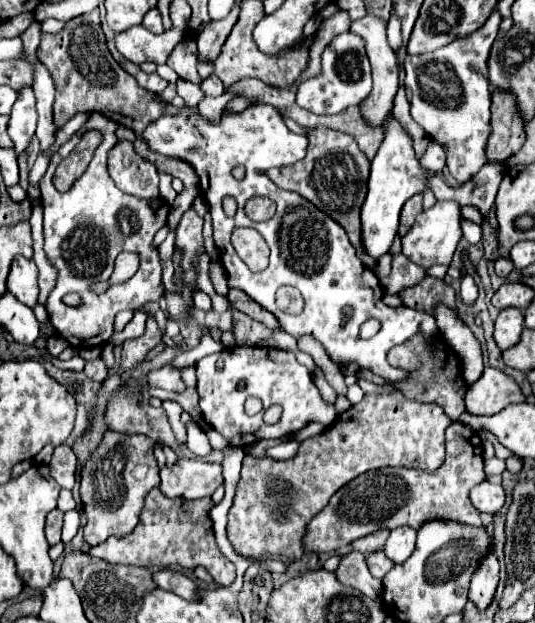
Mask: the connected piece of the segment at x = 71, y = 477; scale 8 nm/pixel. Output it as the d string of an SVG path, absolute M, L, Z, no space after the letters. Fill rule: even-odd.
M57 446L49 462L50 475L59 482L62 489L72 490L75 484L77 458L69 446Z

